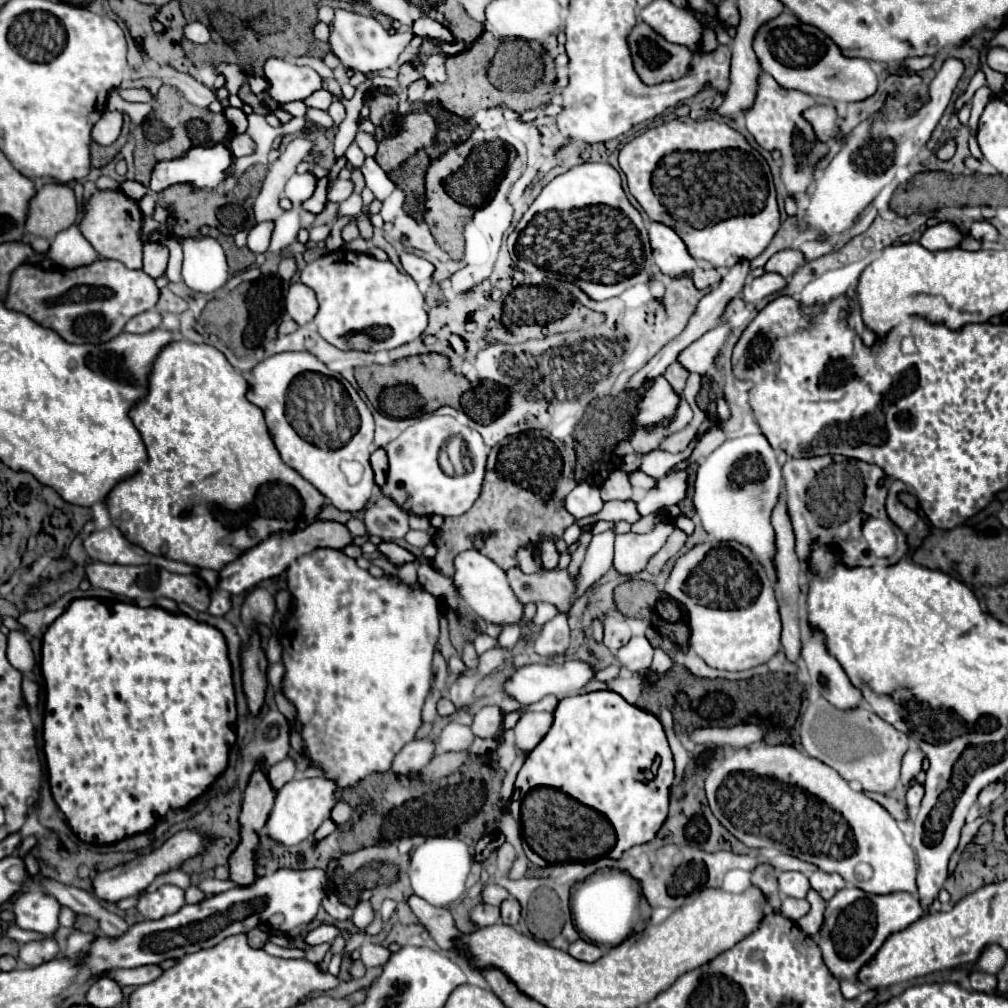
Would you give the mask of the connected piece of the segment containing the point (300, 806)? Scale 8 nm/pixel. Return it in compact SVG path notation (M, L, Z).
M326 777L288 781L276 795L274 809L272 809L270 819L266 823L268 835L284 845L298 845L304 839L312 837L316 833L316 829L322 825L322 821L330 817L332 807L338 803L336 789L338 789L336 781L326 779Z

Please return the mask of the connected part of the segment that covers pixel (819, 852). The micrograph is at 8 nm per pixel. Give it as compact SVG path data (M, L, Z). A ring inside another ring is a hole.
M754 743L752 747L734 751L708 775L706 797L716 819L748 847L774 847L786 851L788 855L814 863L826 873L842 875L844 881L872 895L888 895L896 891L906 891L910 895L918 893L916 857L906 843L898 821L864 793L854 791L852 797L850 785L834 769L790 745ZM862 863L870 865L872 871L858 871L858 865Z

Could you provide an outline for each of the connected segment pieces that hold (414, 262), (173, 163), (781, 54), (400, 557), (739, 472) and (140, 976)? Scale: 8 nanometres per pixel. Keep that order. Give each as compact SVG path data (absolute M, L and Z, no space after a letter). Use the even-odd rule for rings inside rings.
M404 251L400 253L400 261L402 261L402 265L404 265L404 271L406 271L416 283L432 279L434 265L432 265L430 261L426 261L426 259L422 259L422 257L414 255L414 253L404 253Z
M218 143L214 147L192 147L184 157L180 159L170 159L170 161L160 161L154 171L152 171L152 183L150 189L160 193L170 185L176 183L192 183L196 187L218 187L224 183L224 179L230 175L228 167L232 163L232 151L228 149L228 145Z
M784 11L774 21L760 27L754 39L754 51L766 73L782 87L822 97L832 103L856 103L872 97L878 89L878 77L866 59L848 59L828 35L814 25L802 23L790 11Z
M382 541L380 545L378 545L378 551L390 561L390 563L394 563L394 565L404 565L404 563L408 563L408 561L414 561L416 557L410 553L410 551L406 551L406 549L402 549L400 545L396 545L396 543L392 543L392 541Z
M762 433L726 439L700 463L696 471L694 509L704 531L716 541L738 541L748 547L772 581L776 581L776 539L770 515L780 493L782 467L778 465L776 451ZM756 465L760 467L756 469Z
M144 965L144 967L136 967L136 969L118 969L114 971L114 979L126 987L126 985L144 985L150 983L154 979L158 979L162 975L160 965Z

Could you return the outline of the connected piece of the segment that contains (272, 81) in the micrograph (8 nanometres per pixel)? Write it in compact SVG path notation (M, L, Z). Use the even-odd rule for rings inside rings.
M268 59L264 65L268 93L280 105L304 101L314 91L322 89L322 77L312 67L300 67L286 59Z

